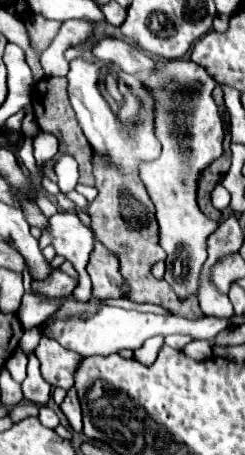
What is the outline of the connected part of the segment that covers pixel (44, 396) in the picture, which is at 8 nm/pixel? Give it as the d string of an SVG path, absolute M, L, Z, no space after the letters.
M34 352L28 354L28 376L26 380L22 382L22 392L24 392L24 398L30 400L32 404L46 404L50 400L50 384L42 378L40 374L40 362L38 358L34 356Z

